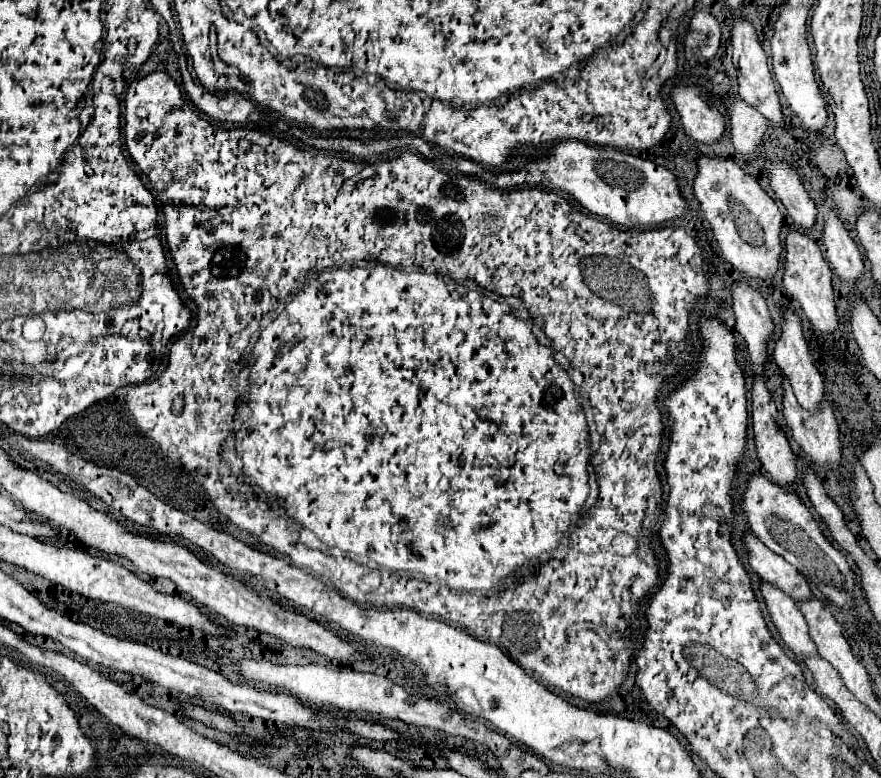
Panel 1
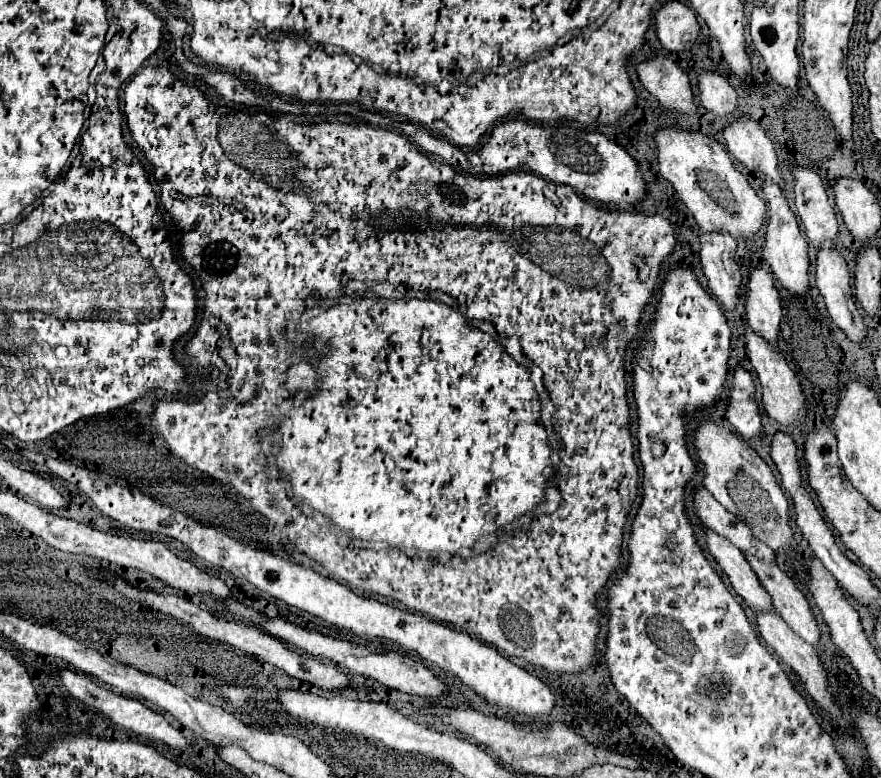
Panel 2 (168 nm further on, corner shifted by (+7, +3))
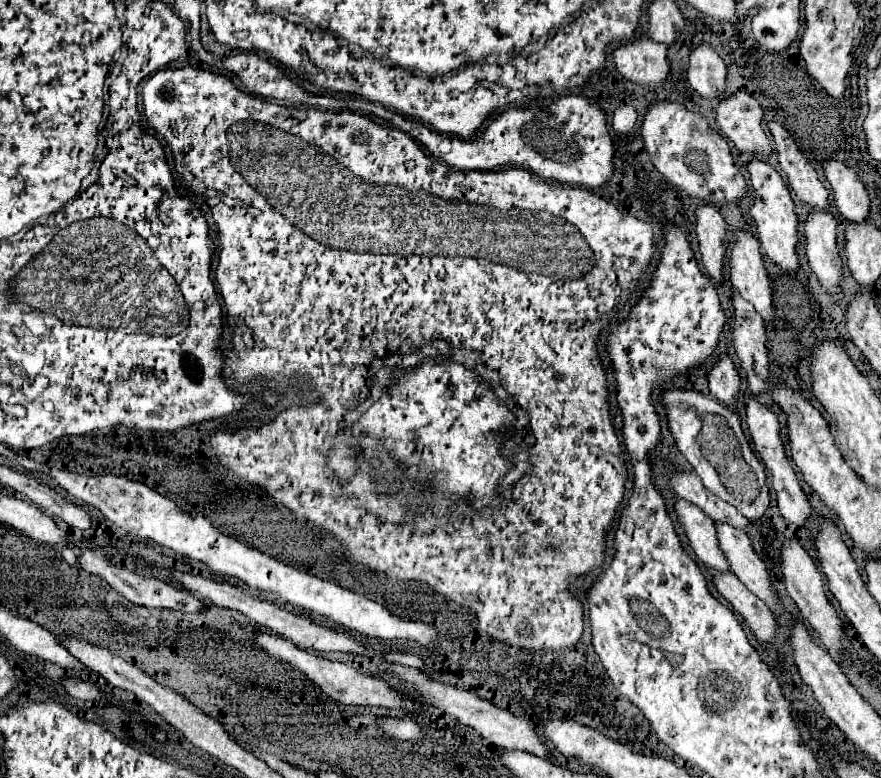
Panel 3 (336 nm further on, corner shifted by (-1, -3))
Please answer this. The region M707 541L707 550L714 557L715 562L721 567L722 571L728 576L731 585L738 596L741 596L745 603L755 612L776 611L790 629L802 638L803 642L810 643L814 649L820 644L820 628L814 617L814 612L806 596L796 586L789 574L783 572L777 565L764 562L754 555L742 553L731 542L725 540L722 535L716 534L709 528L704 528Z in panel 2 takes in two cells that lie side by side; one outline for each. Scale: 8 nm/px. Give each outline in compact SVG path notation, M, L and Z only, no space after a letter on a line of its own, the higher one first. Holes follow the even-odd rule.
M704 528L707 550L714 557L715 562L728 576L731 585L738 596L755 612L775 611L771 597L759 581L754 569L747 562L745 553L738 550L722 535L716 534L709 528Z
M745 554L747 562L750 563L751 569L754 569L759 581L762 582L764 589L769 593L771 597L771 603L774 605L774 609L782 617L782 620L786 622L786 625L790 629L798 634L799 638L802 638L803 642L810 643L814 649L818 648L820 644L820 628L823 627L818 624L814 617L814 612L806 596L801 592L800 588L796 586L794 580L789 574L783 572L777 565L764 562L761 559L756 558L754 555Z

